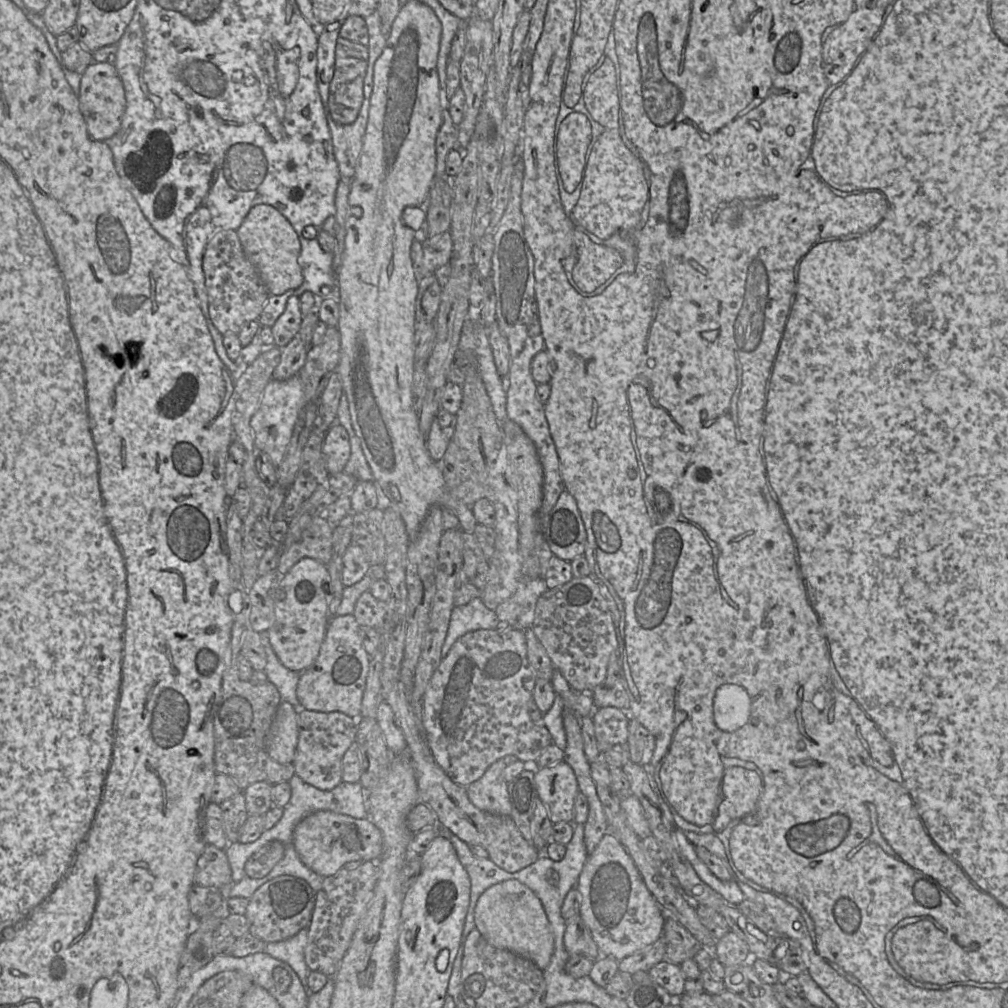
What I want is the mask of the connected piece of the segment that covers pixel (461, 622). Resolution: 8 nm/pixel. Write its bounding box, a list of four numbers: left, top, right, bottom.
[442,598,498,658]

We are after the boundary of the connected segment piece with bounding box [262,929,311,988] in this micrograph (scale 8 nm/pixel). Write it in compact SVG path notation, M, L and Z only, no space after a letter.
M303 929L291 938L278 942L265 943L262 952L288 964L299 976L306 988L307 979L311 972L304 957L307 942L307 929Z

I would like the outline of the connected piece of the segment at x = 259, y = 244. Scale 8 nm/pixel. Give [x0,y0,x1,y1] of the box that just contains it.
[236,204,304,295]

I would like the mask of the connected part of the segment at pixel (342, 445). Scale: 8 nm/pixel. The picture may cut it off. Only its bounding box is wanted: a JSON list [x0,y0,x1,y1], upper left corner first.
[321,421,350,474]

